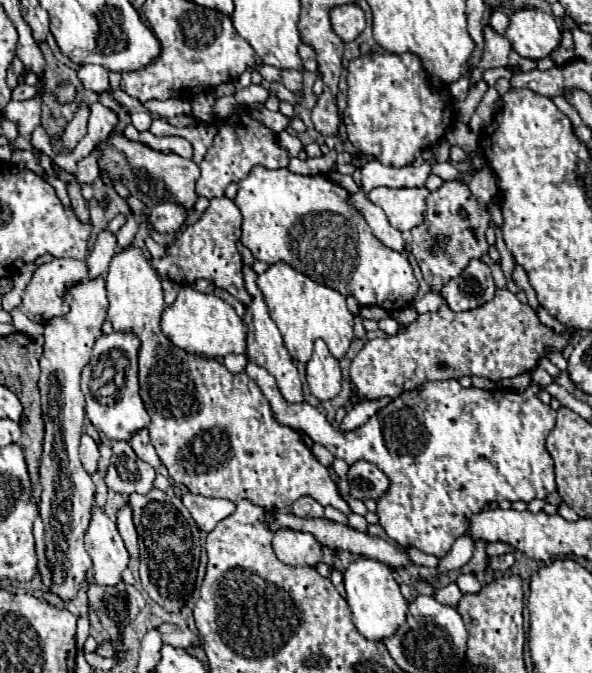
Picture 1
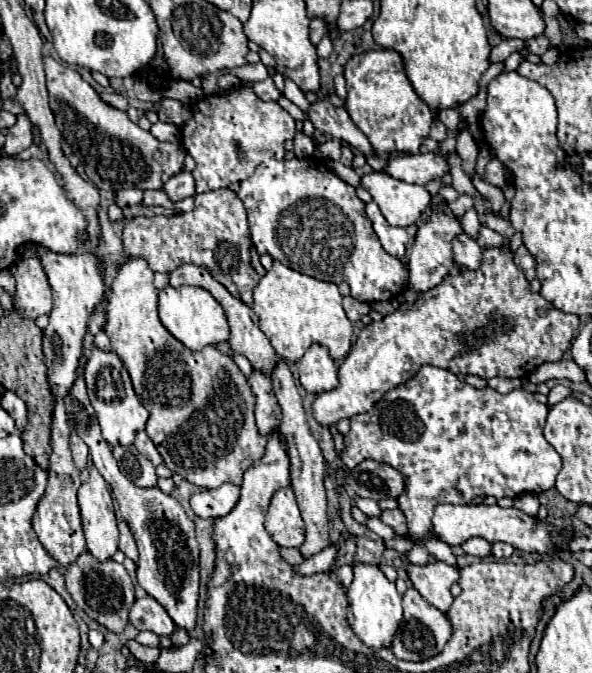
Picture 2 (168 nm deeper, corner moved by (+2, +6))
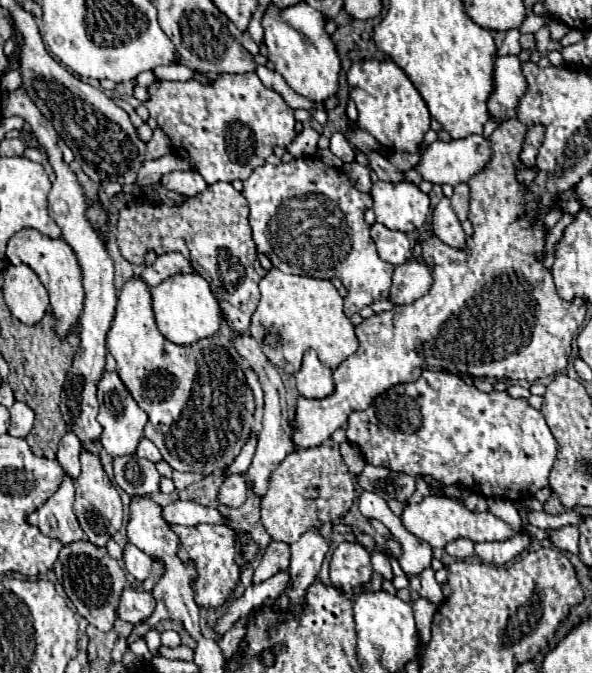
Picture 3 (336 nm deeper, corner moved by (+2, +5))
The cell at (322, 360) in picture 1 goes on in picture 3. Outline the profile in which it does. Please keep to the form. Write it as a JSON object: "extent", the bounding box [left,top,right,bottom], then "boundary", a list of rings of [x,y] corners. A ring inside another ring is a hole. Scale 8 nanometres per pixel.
{"extent":[296,349,334,399],"boundary":[[[308,349],[304,353],[302,367],[296,373],[296,383],[298,383],[300,395],[310,397],[310,399],[328,397],[334,391],[332,369],[328,369],[326,365],[320,363],[320,359],[318,359],[314,349]]]}

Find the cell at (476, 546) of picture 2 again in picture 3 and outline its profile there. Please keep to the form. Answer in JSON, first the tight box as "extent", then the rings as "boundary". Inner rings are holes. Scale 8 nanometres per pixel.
{"extent":[444,539,474,559],"boundary":[[[456,539],[452,543],[448,543],[444,549],[448,555],[456,557],[456,559],[468,559],[468,557],[474,557],[474,541],[470,539]]]}

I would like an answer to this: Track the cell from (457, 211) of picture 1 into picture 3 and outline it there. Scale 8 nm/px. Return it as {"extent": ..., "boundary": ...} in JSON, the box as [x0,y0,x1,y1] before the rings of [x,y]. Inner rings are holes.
{"extent":[390,257,432,305],"boundary":[[[412,257],[410,261],[398,265],[394,269],[392,277],[392,289],[390,289],[390,301],[396,305],[412,303],[418,297],[426,295],[432,285],[432,271],[426,263]]]}

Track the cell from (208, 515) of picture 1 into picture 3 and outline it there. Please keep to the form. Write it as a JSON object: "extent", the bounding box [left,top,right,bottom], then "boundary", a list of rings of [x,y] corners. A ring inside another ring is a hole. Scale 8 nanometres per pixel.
{"extent":[218,475,248,507],"boundary":[[[228,475],[218,491],[218,503],[228,507],[242,507],[248,495],[244,475]]]}

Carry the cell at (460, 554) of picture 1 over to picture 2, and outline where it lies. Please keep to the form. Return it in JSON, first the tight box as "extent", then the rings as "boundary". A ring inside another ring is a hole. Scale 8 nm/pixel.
{"extent":[394,558,458,612],"boundary":[[[400,558],[394,560],[396,568],[404,568],[412,580],[412,586],[432,604],[434,608],[440,608],[440,612],[446,612],[452,606],[452,594],[450,586],[458,582],[458,568],[448,566],[444,562],[434,562],[426,566],[414,566],[410,562],[404,562]]]}

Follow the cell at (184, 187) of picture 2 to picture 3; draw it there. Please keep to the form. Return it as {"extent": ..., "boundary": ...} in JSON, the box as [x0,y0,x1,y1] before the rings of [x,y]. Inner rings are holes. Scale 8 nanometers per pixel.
{"extent":[160,169,208,197],"boundary":[[[194,169],[190,171],[174,171],[174,173],[168,173],[162,177],[160,181],[166,189],[178,193],[178,195],[184,195],[184,197],[192,197],[196,193],[202,193],[208,185],[206,181],[200,177],[200,173],[196,173]]]}

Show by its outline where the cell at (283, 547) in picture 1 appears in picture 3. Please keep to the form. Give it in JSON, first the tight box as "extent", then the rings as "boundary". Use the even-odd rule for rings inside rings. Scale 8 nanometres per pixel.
{"extent":[260,443,354,543],"boundary":[[[324,443],[320,447],[298,449],[290,453],[276,473],[272,473],[272,481],[264,501],[260,501],[262,525],[274,541],[294,543],[304,533],[304,529],[320,527],[330,519],[328,509],[338,509],[338,517],[344,515],[354,501],[354,483],[348,467],[344,465],[338,445]]]}

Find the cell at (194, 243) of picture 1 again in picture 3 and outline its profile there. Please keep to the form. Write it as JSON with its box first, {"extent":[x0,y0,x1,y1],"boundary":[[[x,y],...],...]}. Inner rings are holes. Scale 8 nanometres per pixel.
{"extent":[116,183,260,333],"boundary":[[[230,183],[210,185],[206,191],[188,197],[180,207],[152,205],[138,199],[132,207],[120,211],[116,239],[122,257],[134,265],[144,263],[148,251],[154,251],[156,255],[178,251],[188,257],[208,279],[230,329],[234,333],[248,331],[250,317],[260,301],[260,275],[254,271],[256,245],[248,225],[248,203]]]}

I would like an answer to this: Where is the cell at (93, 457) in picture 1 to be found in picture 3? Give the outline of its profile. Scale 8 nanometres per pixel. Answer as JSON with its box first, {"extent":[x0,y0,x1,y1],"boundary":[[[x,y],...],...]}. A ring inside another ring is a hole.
{"extent":[58,433,82,479],"boundary":[[[66,433],[62,439],[60,439],[60,445],[58,445],[58,463],[62,465],[62,469],[72,477],[76,479],[80,475],[80,453],[82,453],[82,443],[78,441],[78,437],[74,433]]]}

